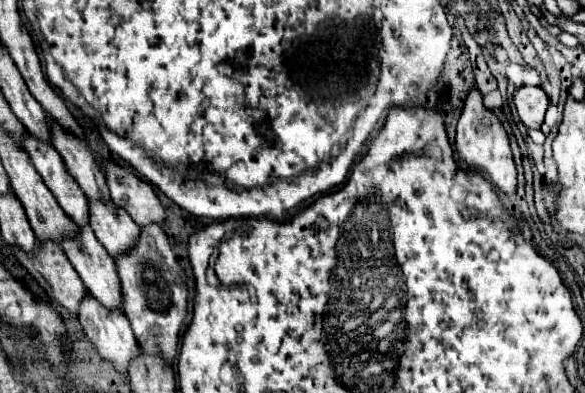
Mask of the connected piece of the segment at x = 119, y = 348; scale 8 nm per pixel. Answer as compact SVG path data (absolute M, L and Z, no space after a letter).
M87 297L79 307L79 321L83 325L85 337L95 345L99 357L103 361L107 361L109 365L113 365L113 369L117 373L121 373L121 377L125 377L129 365L139 355L139 345L137 345L137 339L133 337L133 331L131 331L127 317L121 311L109 311L99 301L95 301L93 297Z

